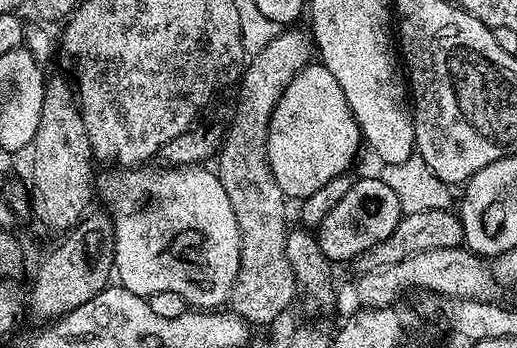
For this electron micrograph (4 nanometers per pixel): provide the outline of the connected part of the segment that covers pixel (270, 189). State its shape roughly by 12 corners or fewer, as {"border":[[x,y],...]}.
{"border":[[285,27],[247,61],[218,175],[240,231],[234,311],[271,325],[298,296],[270,170],[278,98],[314,60]]}

